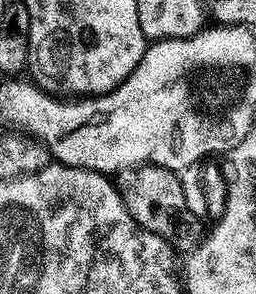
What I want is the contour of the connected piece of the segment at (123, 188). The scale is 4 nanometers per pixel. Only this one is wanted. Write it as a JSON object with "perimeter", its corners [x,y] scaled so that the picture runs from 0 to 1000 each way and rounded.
{"perimeter":[[[527,561],[520,575],[465,582],[453,626],[461,660],[484,677],[484,704],[500,704],[516,745],[531,745],[547,772],[664,823],[699,864],[723,867],[758,844],[777,793],[758,724],[727,687],[727,643],[695,602],[707,599],[684,578],[625,561]]]}

